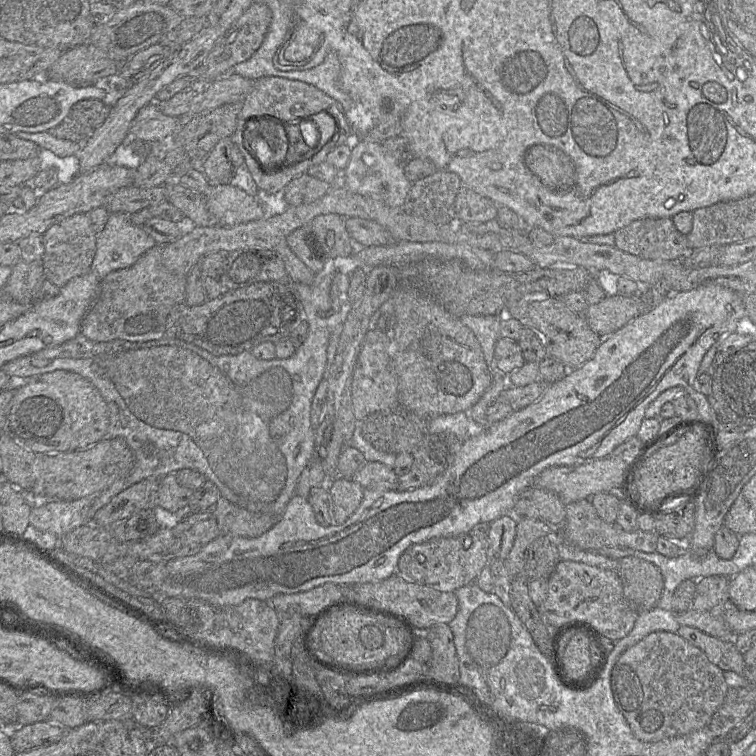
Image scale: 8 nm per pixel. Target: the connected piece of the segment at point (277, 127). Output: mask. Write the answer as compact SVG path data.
M266 119L253 120L246 125L246 141L251 147L251 156L265 170L284 169L286 165L282 163L286 159L288 148L293 135L299 136L299 125L293 122L280 124Z

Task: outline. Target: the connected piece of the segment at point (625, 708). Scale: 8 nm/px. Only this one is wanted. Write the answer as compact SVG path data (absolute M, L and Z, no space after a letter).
M652 632L627 649L611 673L615 703L643 742L686 735L707 726L728 692L724 671L677 633Z

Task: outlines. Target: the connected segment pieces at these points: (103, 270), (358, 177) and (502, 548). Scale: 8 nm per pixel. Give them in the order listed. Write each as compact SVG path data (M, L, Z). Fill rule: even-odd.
M110 213L104 229L96 234L96 252L91 271L100 280L115 270L131 267L156 245L142 226L131 222L130 216Z
M359 139L352 144L350 159L344 169L345 187L389 207L402 207L412 185L405 176L404 166L384 149L382 143Z
M513 514L500 516L488 525L491 556L505 560L514 544L518 518Z

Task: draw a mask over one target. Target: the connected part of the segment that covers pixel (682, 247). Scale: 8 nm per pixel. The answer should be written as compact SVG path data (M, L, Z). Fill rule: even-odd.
M671 218L637 219L613 234L615 247L644 259L681 260L690 251L686 235L677 230Z

